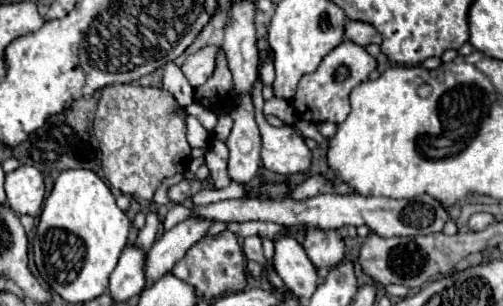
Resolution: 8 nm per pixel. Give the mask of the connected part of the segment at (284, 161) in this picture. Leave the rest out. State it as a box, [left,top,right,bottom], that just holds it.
[252,81,312,175]

